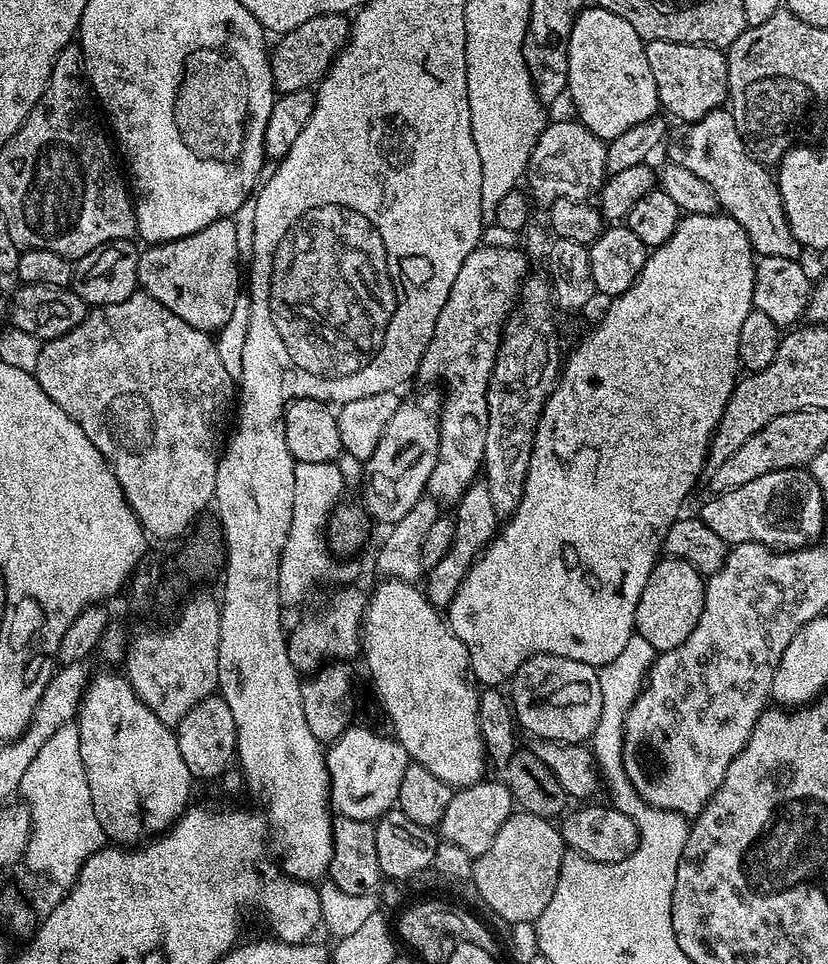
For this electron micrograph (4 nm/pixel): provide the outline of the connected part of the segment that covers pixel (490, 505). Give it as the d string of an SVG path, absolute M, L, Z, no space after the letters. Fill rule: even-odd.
M477 482L469 486L460 503L455 505L454 542L450 542L450 550L446 550L446 558L438 562L438 566L427 569L428 588L426 595L429 604L437 610L447 609L452 599L458 594L468 572L476 565L476 561L484 554L485 548L492 543L498 532L498 517L494 510L494 502L490 502L490 490L487 483Z

